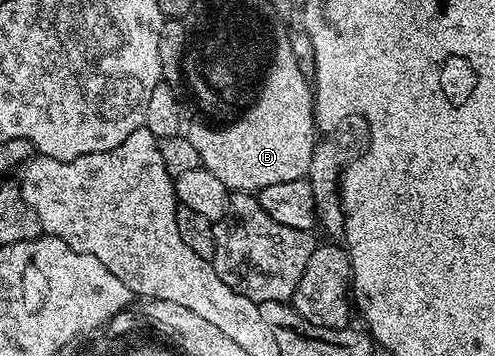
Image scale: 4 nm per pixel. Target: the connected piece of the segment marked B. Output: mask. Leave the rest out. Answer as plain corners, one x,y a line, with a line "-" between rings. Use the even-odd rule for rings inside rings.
278,55
261,105
237,129
225,129
225,133
197,129
188,131
187,136
199,151
204,169
216,175
230,191
256,191
271,187
271,183
300,181
309,172
315,144
311,81
299,71
295,55

